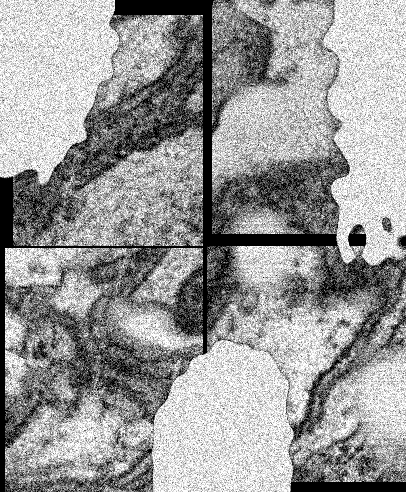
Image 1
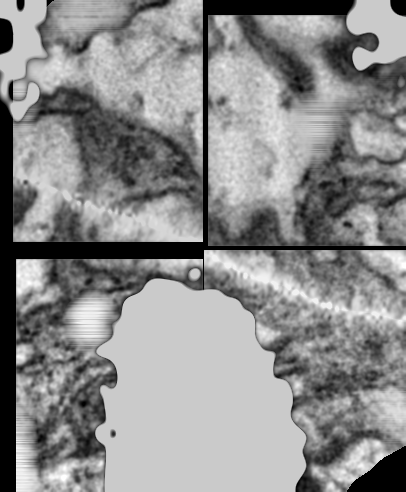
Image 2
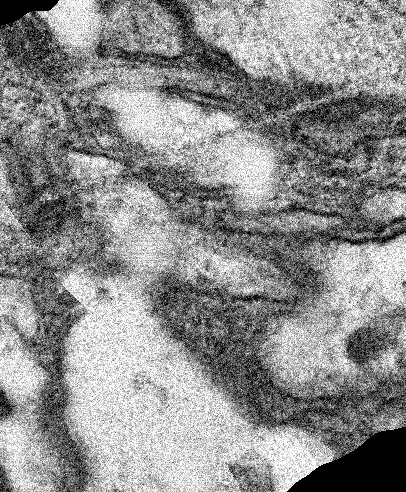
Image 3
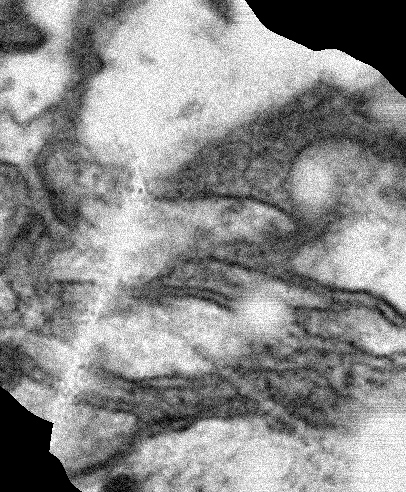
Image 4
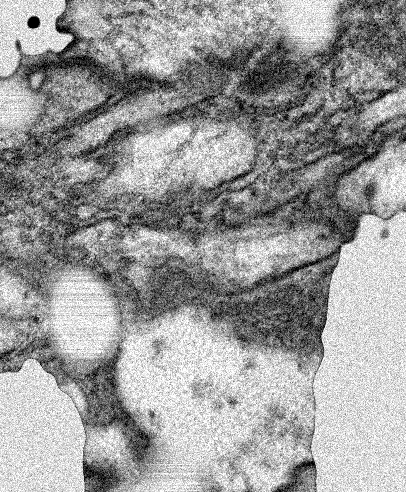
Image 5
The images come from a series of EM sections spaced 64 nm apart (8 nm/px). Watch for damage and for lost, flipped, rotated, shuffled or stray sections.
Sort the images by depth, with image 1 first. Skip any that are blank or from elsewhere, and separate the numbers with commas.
1, 4, 3, 5, 2

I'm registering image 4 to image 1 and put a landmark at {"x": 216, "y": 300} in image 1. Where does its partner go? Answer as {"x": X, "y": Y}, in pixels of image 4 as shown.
{"x": 398, "y": 165}

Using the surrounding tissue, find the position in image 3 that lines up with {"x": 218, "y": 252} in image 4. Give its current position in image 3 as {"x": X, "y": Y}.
{"x": 207, "y": 237}

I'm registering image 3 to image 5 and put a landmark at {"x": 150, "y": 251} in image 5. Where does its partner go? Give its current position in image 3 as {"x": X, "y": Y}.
{"x": 142, "y": 208}

